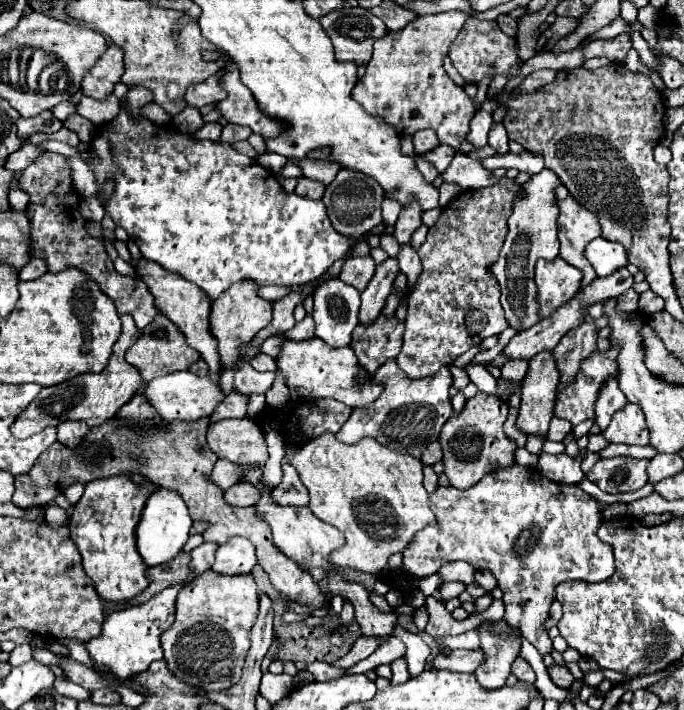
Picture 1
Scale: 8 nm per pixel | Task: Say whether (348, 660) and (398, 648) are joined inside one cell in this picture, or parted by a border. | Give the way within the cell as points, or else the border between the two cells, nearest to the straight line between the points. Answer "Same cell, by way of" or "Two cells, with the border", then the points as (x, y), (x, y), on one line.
Two cells, with the border (347, 670), (354, 666), (354, 664), (357, 664), (358, 662), (361, 662), (362, 660), (368, 658), (370, 654), (373, 654), (383, 644), (384, 639)

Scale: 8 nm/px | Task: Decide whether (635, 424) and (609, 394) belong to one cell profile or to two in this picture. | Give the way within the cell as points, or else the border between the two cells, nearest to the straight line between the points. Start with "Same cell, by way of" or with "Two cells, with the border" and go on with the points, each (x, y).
Two cells, with the border (602, 431), (604, 431), (610, 425), (612, 416), (615, 415), (617, 411), (620, 411), (622, 408), (624, 408), (624, 406), (628, 403)

